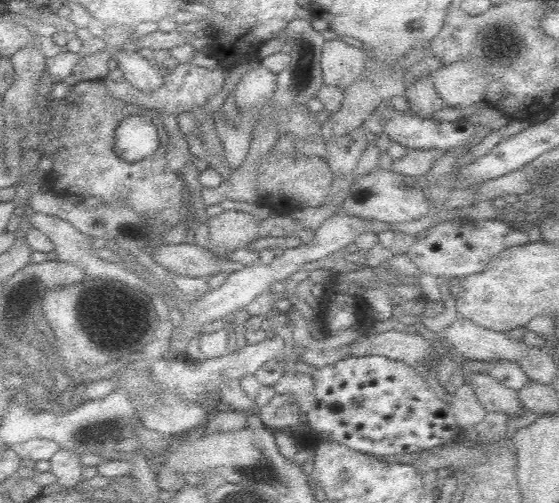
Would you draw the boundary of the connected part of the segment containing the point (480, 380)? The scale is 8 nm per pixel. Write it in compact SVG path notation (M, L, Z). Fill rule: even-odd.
M486 371L471 372L465 382L472 386L476 398L488 416L494 412L502 412L509 416L522 412L518 391L497 381Z

